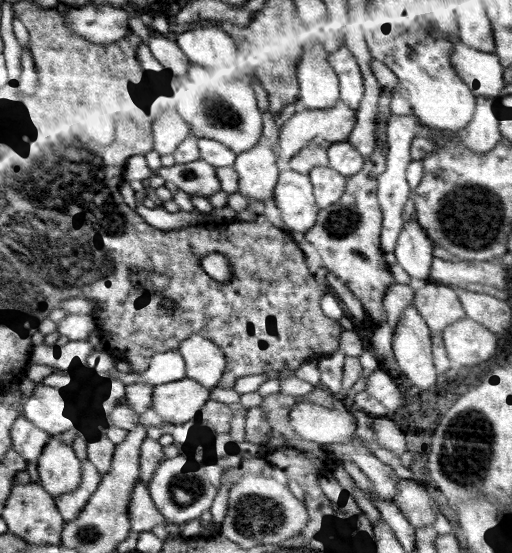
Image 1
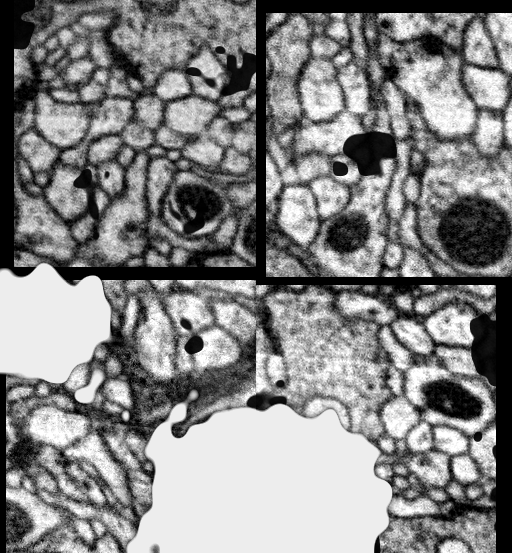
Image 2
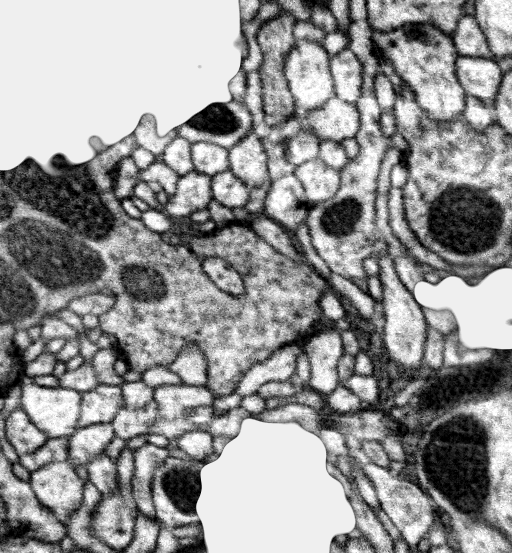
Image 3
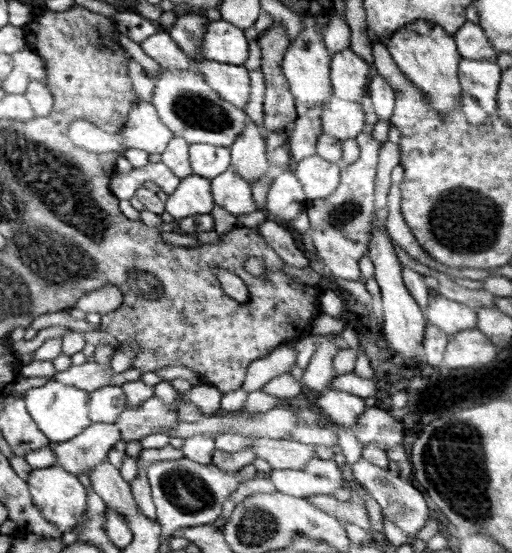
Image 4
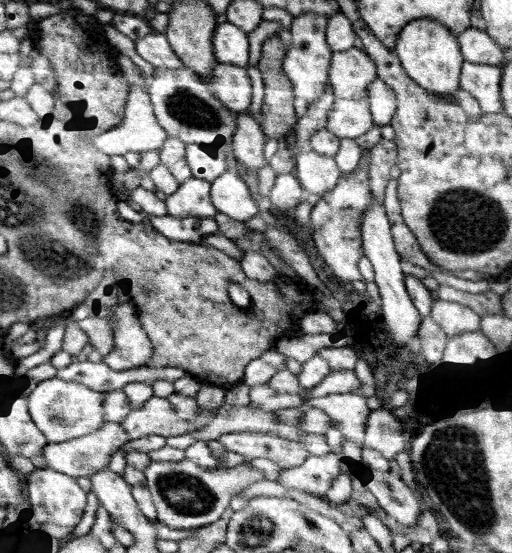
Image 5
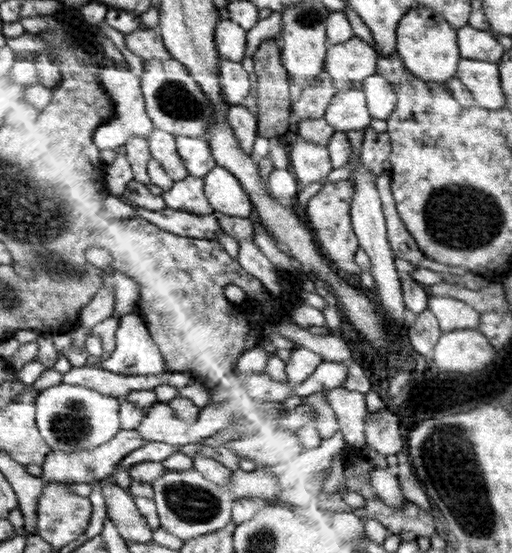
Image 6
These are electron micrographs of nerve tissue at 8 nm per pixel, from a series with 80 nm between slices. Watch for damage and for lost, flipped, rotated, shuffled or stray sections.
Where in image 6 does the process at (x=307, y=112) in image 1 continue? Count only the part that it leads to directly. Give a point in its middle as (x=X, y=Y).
(x=348, y=110)

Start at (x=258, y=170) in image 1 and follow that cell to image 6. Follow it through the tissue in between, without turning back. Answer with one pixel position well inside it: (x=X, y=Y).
(x=244, y=123)

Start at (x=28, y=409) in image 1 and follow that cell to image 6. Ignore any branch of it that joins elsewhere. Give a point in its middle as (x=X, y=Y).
(x=71, y=419)

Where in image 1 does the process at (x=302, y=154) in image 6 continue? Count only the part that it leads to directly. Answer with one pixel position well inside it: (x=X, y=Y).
(x=328, y=186)

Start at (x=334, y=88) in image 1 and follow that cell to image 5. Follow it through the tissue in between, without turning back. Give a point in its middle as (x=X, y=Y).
(x=307, y=63)

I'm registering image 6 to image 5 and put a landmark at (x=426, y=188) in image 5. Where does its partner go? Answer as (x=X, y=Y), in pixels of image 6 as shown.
(x=421, y=181)

